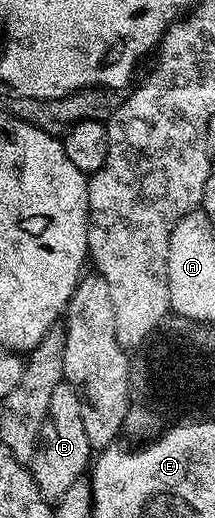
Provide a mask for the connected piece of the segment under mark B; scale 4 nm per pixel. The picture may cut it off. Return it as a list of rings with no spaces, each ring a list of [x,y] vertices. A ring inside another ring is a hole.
[[[71,384],[56,386],[48,402],[48,414],[44,418],[42,432],[38,436],[38,449],[28,467],[34,473],[34,481],[44,499],[57,502],[72,482],[83,479],[92,464],[92,449],[88,434],[84,431],[82,397]],[[91,455],[91,456],[90,456]]]

